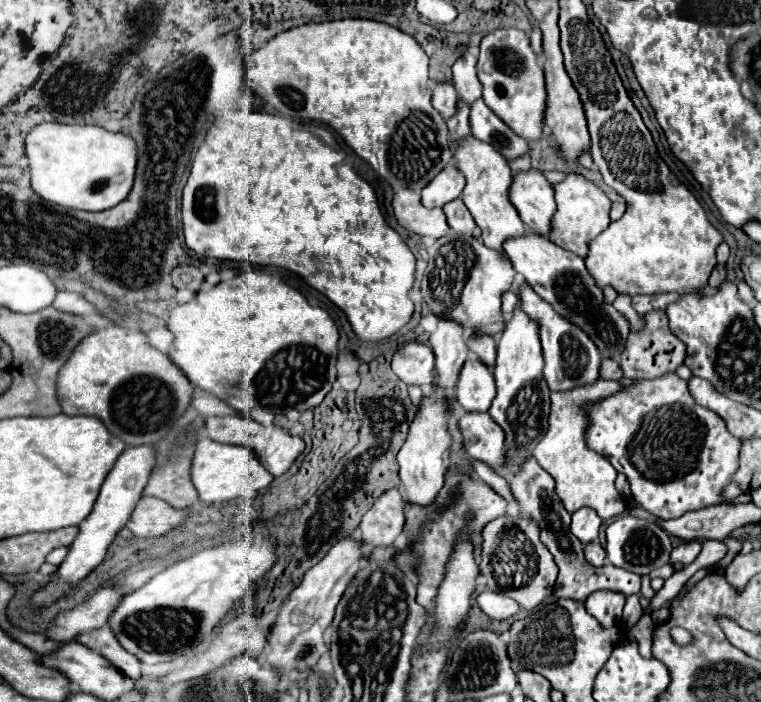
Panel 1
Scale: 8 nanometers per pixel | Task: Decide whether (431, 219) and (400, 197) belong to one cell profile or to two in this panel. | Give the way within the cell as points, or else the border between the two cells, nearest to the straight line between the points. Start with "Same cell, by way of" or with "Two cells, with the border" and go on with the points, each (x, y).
Same cell, by way of (415, 207)

